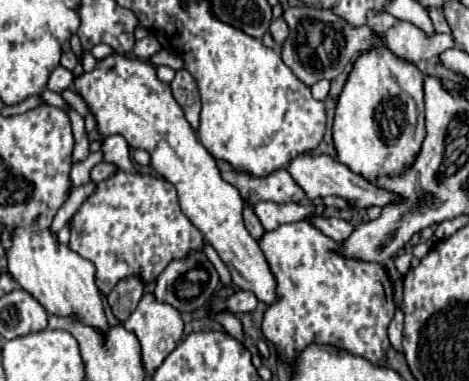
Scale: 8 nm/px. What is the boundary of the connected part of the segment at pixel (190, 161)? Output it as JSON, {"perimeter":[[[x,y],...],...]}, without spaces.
{"perimeter":[[[111,55],[109,59],[97,61],[95,69],[77,77],[73,85],[93,111],[103,137],[119,133],[133,149],[145,149],[151,153],[153,169],[175,185],[183,213],[201,231],[203,239],[219,253],[233,283],[239,289],[253,291],[265,305],[275,303],[277,281],[257,241],[243,225],[241,211],[245,201],[231,183],[221,179],[215,159],[197,141],[195,131],[171,95],[171,87],[157,79],[155,67],[147,61]]]}

